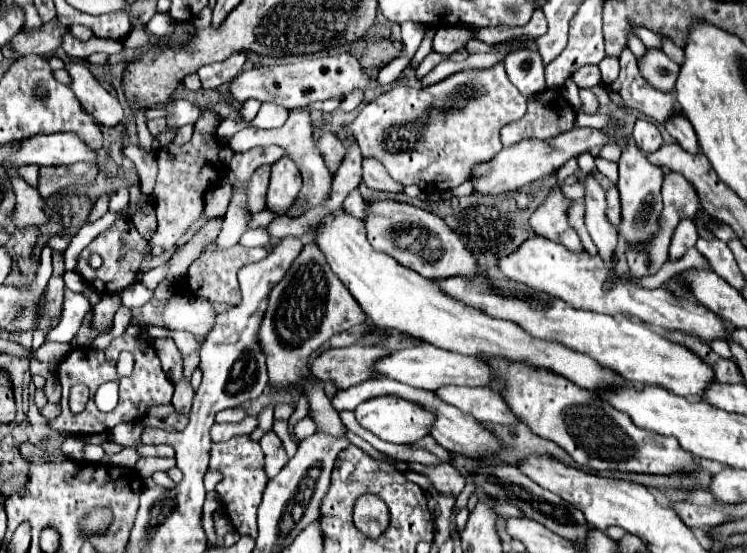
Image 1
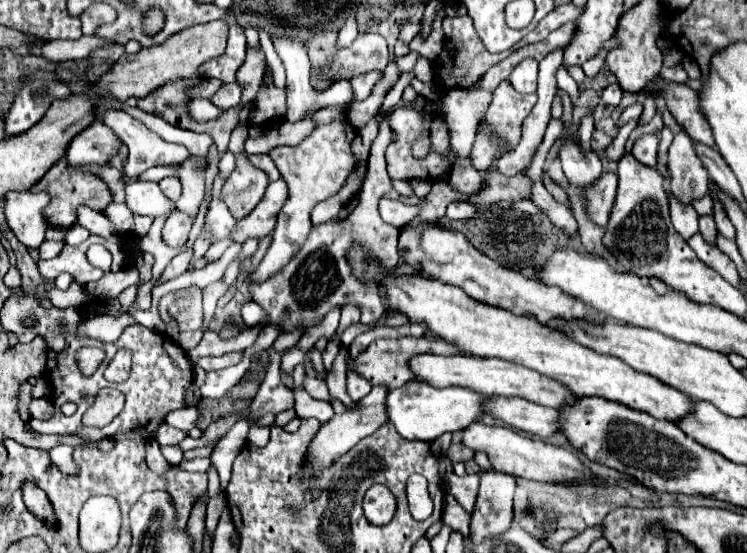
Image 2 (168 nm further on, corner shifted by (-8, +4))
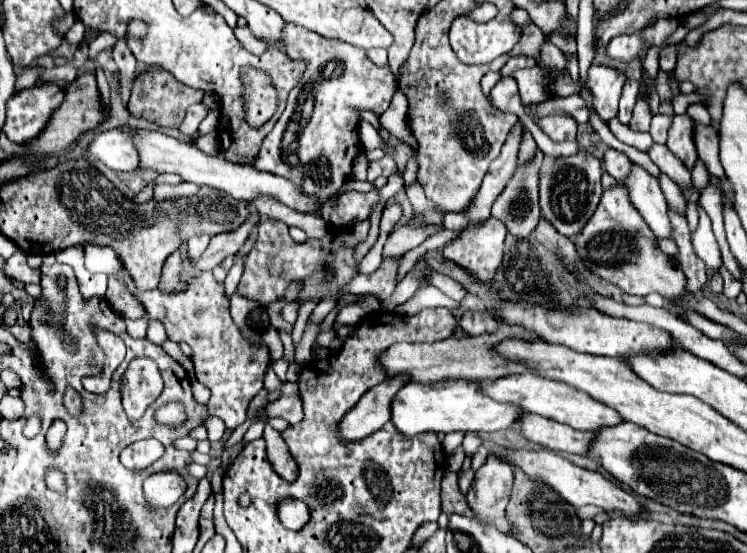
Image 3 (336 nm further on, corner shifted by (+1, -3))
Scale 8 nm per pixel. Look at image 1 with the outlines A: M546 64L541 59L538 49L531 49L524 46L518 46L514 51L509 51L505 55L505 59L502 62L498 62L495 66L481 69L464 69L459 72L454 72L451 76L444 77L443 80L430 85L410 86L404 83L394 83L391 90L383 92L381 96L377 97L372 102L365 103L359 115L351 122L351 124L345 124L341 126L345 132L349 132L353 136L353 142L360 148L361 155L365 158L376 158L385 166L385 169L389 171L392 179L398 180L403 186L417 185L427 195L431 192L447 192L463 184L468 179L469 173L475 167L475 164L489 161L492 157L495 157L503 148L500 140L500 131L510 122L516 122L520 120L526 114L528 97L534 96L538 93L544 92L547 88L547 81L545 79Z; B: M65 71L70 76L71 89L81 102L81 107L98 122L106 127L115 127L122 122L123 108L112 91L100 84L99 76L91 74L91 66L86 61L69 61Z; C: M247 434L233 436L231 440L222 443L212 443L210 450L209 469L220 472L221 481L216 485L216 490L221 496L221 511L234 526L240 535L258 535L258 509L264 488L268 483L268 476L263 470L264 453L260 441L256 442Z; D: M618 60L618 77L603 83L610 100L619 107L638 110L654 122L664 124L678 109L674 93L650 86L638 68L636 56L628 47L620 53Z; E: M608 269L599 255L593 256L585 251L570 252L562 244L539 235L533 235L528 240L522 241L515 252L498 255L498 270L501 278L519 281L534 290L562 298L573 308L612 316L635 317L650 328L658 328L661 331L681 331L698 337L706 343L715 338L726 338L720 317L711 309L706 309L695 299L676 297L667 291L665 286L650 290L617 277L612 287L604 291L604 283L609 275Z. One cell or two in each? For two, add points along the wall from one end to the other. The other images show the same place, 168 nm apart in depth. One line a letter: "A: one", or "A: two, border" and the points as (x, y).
A: two, border (504, 61), (503, 67), (506, 76), (527, 97)
B: one
C: one
D: one
E: one

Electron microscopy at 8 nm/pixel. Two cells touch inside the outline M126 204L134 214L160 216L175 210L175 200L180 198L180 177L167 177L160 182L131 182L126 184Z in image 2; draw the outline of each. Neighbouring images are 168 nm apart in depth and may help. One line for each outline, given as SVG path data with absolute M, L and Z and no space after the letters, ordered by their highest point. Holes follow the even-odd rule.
M179 176L174 178L167 177L161 179L161 181L158 182L158 184L161 189L161 192L163 192L165 197L171 202L175 203L175 200L178 200L178 198L180 198L180 195L182 193L182 185Z
M131 182L126 184L126 204L134 214L160 216L175 210L174 202L165 197L158 182Z

